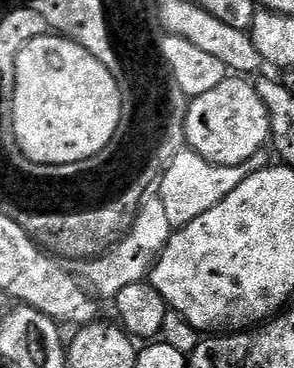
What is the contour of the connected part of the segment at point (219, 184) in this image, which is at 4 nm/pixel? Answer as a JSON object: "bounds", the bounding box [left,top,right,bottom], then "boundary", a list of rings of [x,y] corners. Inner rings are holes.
{"bounds":[157,149,269,229],"boundary":[[[190,149],[179,151],[177,157],[173,157],[173,161],[163,172],[163,178],[157,183],[157,194],[165,204],[172,229],[189,225],[197,217],[201,217],[201,213],[209,213],[209,209],[225,201],[225,197],[229,197],[229,193],[233,193],[233,189],[237,189],[237,185],[241,185],[245,177],[268,166],[269,159],[265,156],[263,153],[257,154],[241,165],[217,165],[205,161],[205,157],[201,157],[196,151]]]}

